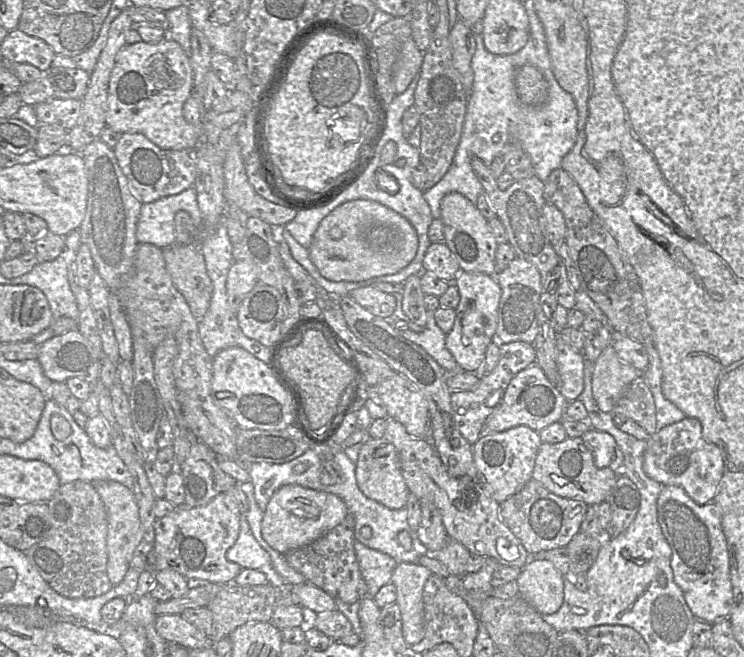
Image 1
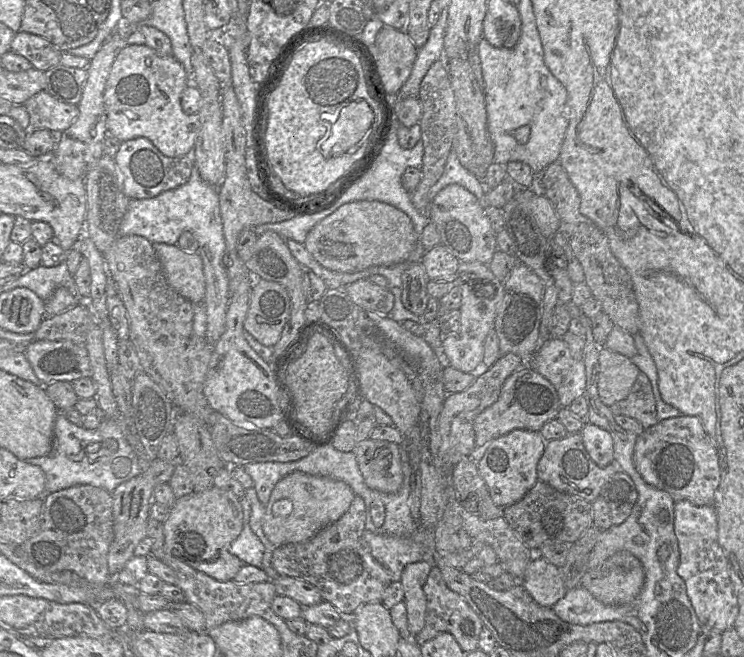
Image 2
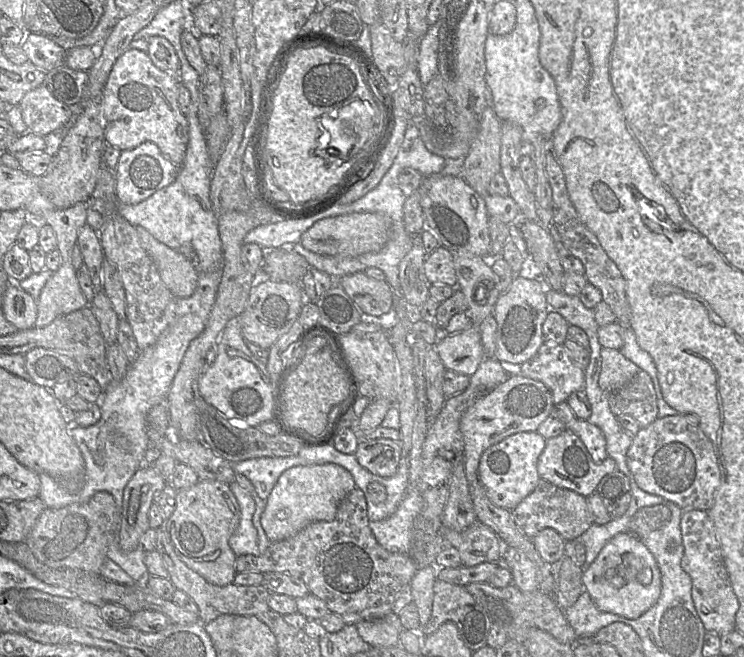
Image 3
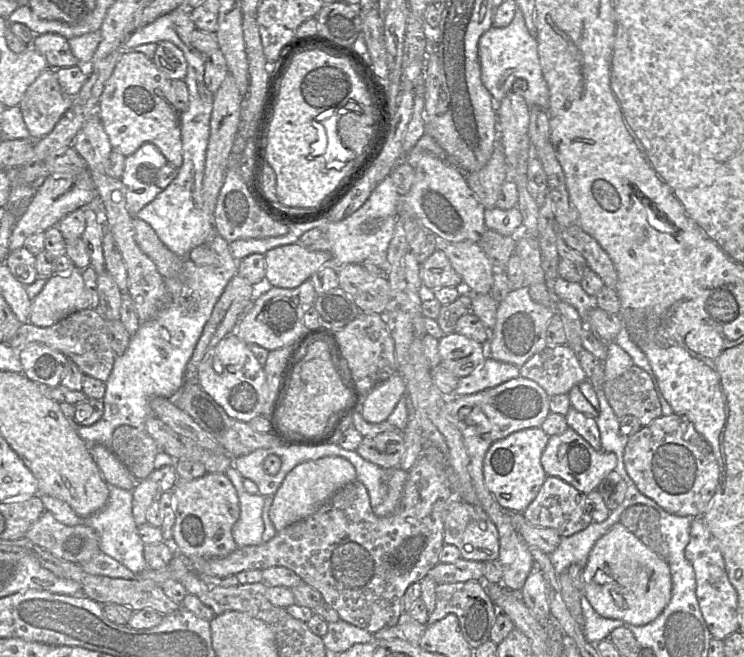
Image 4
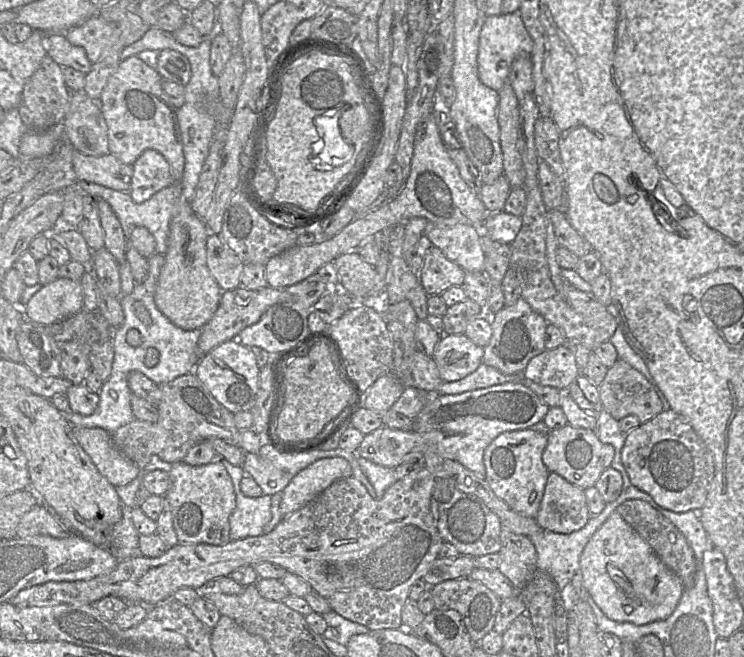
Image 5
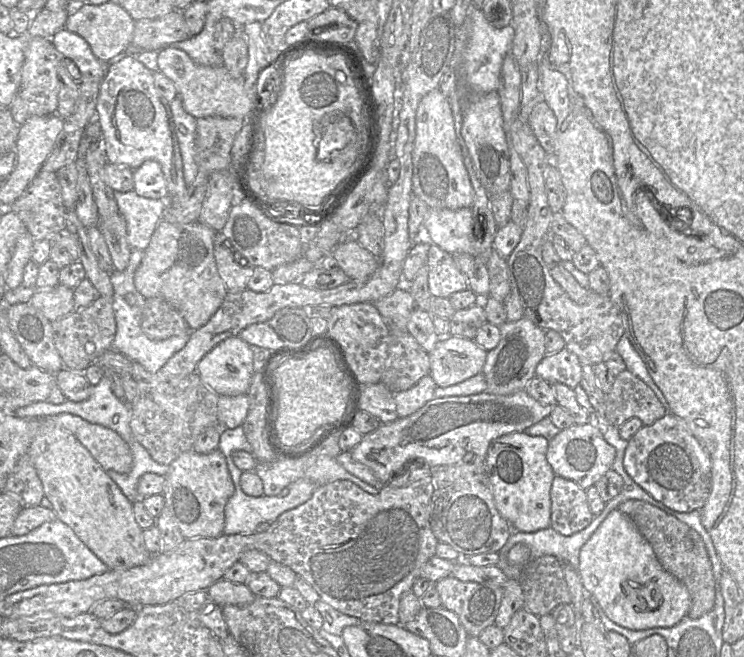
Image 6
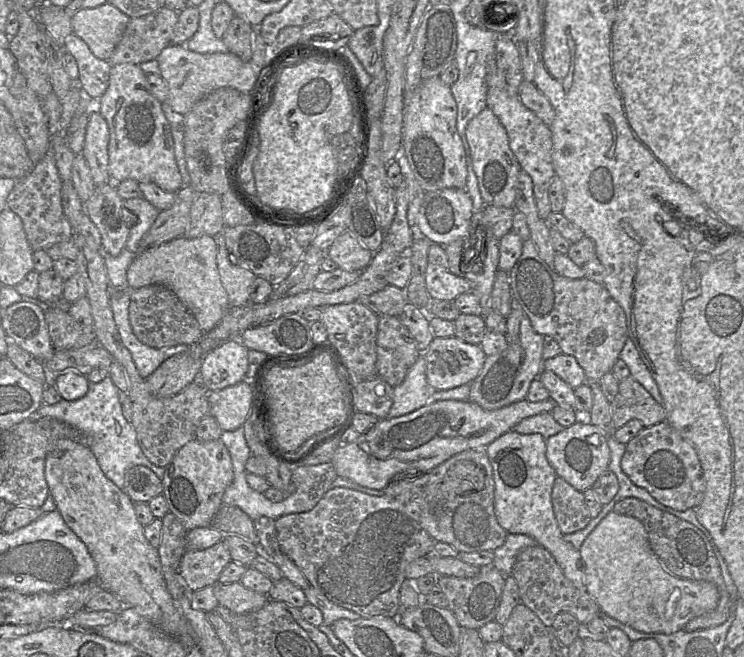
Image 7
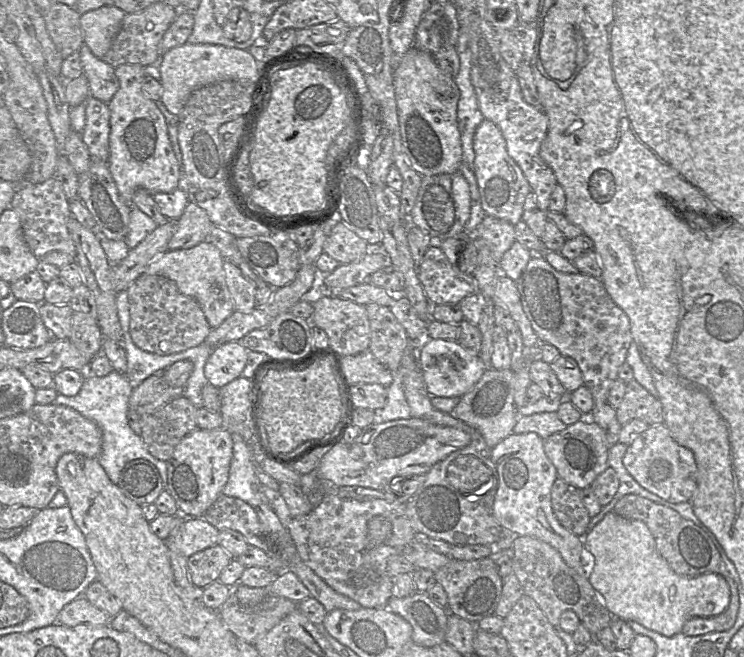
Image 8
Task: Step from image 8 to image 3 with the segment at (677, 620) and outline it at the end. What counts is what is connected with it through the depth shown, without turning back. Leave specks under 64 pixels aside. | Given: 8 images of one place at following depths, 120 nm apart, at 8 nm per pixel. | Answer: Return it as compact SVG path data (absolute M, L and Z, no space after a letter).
M630 532L615 535L582 574L583 591L588 592L601 612L637 619L648 611L661 594L661 572L649 549Z

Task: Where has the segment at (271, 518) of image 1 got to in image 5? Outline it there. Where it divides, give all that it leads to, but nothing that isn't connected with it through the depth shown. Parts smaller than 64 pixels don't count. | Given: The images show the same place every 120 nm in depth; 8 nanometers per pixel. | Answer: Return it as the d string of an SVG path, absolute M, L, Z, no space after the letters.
M342 457L318 459L299 471L282 491L280 512L288 516L314 500L333 482L352 476L348 461Z

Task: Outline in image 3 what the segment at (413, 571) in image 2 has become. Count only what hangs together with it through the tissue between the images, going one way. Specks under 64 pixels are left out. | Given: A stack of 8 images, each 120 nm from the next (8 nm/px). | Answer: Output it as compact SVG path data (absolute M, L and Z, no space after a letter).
M434 564L419 569L409 583L412 602L417 606L421 627L428 623L432 613L433 586L437 579L437 570Z

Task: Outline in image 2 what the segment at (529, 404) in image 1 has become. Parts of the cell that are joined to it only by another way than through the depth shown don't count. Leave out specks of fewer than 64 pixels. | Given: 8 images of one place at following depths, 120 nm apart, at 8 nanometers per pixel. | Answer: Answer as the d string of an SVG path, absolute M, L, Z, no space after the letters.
M522 365L506 378L496 402L479 413L473 422L475 453L483 452L488 444L515 429L540 431L545 423L557 419L561 408L555 387L528 365Z

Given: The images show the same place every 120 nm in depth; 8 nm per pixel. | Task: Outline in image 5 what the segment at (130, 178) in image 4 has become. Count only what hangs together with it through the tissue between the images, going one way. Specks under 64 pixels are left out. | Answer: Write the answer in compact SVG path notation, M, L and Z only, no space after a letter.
M156 150L143 151L132 168L133 175L128 193L137 204L145 202L173 183L167 160Z

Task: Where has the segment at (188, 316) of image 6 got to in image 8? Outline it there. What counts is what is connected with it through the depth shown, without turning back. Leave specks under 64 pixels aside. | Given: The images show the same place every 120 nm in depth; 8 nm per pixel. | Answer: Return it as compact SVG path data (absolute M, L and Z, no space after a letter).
M205 240L192 248L164 251L146 266L144 273L165 276L174 281L182 294L198 302L213 329L235 311L225 280L223 262L219 249L209 240Z

